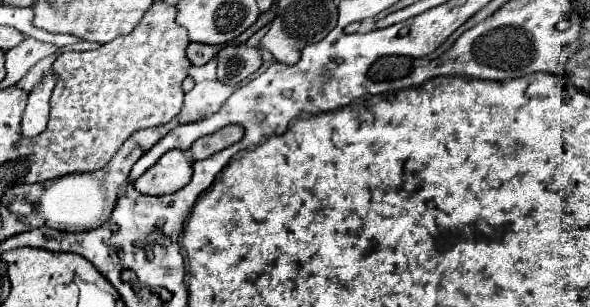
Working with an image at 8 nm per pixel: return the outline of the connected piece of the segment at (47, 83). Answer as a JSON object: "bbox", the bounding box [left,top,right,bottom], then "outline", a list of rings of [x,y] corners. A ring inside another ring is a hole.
{"bbox":[21,71,55,137],"outline":[[[47,71],[43,75],[43,79],[31,89],[29,93],[29,101],[23,113],[23,121],[21,121],[21,131],[27,137],[39,135],[49,121],[49,97],[51,97],[51,89],[55,85],[55,75],[51,71]]]}

